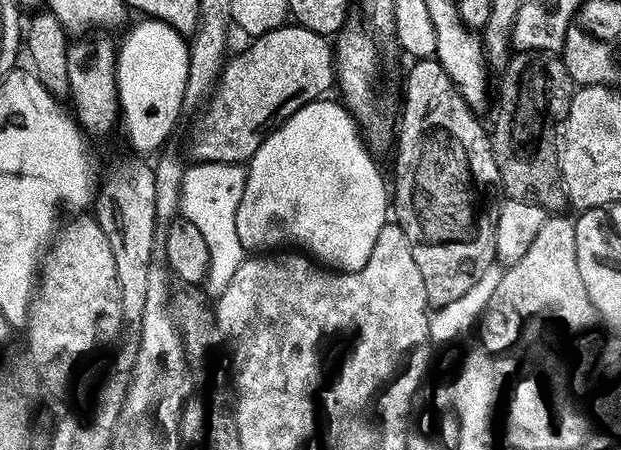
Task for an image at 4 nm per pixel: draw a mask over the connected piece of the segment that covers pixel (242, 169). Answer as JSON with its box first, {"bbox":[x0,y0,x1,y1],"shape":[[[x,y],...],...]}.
{"bbox":[180,162,248,298],"shape":[[[196,162],[184,169],[180,186],[180,212],[183,219],[198,226],[198,231],[206,240],[208,272],[202,281],[202,288],[212,298],[220,297],[222,290],[230,286],[230,278],[234,278],[234,270],[238,270],[238,266],[246,259],[246,250],[238,238],[236,219],[238,202],[242,198],[247,177],[248,170],[244,164]]]}

